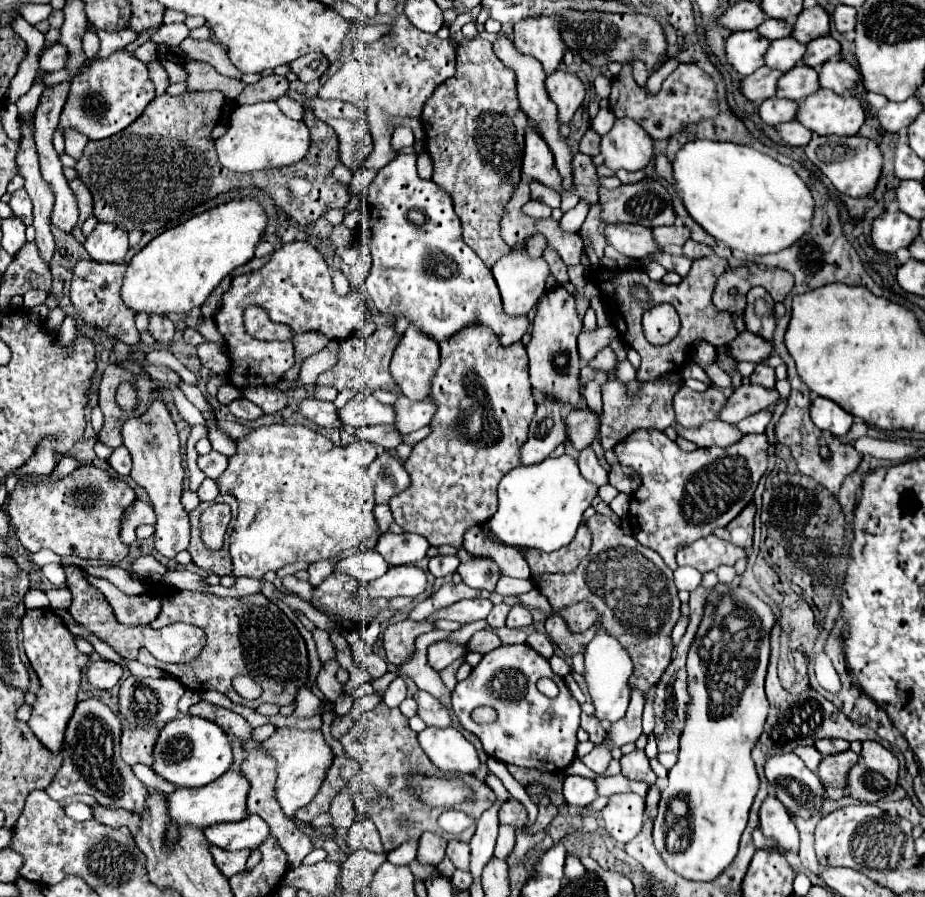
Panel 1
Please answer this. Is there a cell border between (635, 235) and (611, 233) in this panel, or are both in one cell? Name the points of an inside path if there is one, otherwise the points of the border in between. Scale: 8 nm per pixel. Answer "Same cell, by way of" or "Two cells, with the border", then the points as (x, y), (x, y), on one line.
Same cell, by way of (624, 239)

